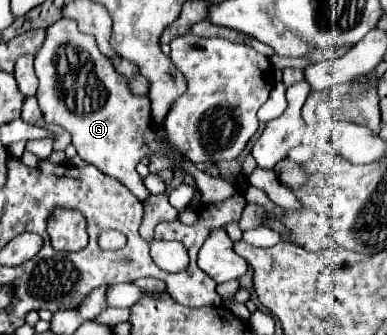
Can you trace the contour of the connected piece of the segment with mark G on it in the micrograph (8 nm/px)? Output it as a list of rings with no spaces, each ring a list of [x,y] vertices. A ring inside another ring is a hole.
[[[62,18],[46,28],[46,40],[36,54],[34,68],[40,80],[36,98],[44,122],[58,124],[70,132],[82,160],[128,186],[136,198],[150,198],[142,178],[136,174],[136,164],[160,150],[152,134],[150,100],[128,94],[126,78],[104,58],[96,40],[76,28],[72,18]]]

